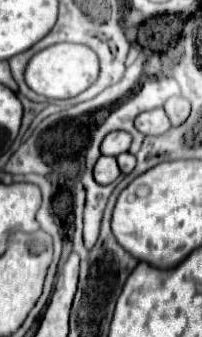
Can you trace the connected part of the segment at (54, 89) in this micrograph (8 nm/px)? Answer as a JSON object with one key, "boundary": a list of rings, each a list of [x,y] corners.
{"boundary":[[[58,43],[42,49],[30,59],[26,67],[26,83],[32,91],[48,99],[68,99],[86,91],[98,79],[98,73],[100,61],[90,47],[78,43]]]}

